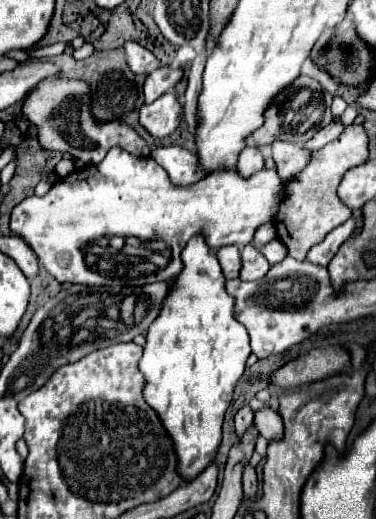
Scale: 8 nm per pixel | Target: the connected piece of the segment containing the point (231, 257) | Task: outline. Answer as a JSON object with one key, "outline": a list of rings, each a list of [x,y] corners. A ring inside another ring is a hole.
{"outline":[[[228,245],[228,247],[220,247],[216,251],[218,263],[222,267],[222,273],[226,279],[236,279],[242,267],[242,259],[240,259],[240,249],[236,245]]]}

